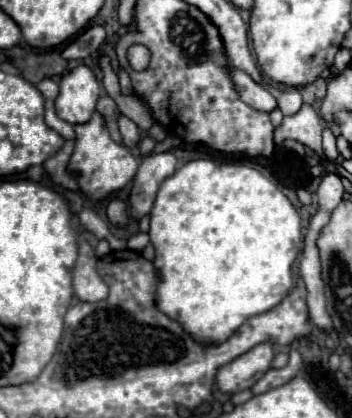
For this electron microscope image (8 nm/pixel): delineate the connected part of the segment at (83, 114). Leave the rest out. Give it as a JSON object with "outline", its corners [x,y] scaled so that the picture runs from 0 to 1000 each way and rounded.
{"outline":[[[244,156],[188,175],[170,194],[170,227],[159,237],[159,275],[199,299],[250,294],[284,232],[284,203]]]}

